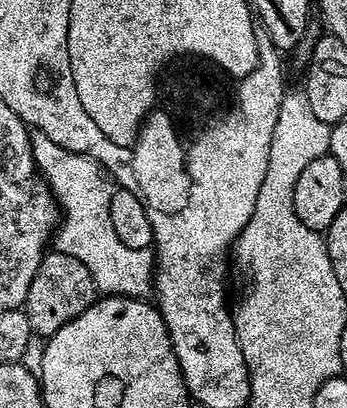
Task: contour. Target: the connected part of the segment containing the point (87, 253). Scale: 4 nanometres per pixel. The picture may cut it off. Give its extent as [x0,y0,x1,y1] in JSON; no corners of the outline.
[31,130,154,300]

